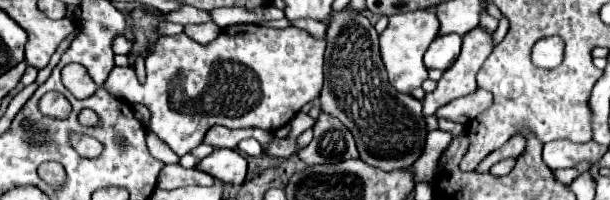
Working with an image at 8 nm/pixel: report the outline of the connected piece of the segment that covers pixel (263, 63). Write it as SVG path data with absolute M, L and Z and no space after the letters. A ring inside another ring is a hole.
M236 24L224 28L220 36L206 46L194 42L186 34L164 36L158 38L154 44L148 44L146 84L138 82L130 66L126 68L114 66L104 82L106 84L104 88L118 100L140 102L148 106L148 110L152 112L148 128L156 132L156 136L162 142L166 142L174 154L184 156L198 144L202 144L204 134L214 124L230 129L262 128L270 132L286 126L306 102L318 98L318 90L322 90L324 80L324 50L326 50L324 38L318 40L310 36L306 30L298 30L292 26L276 30L258 24Z

